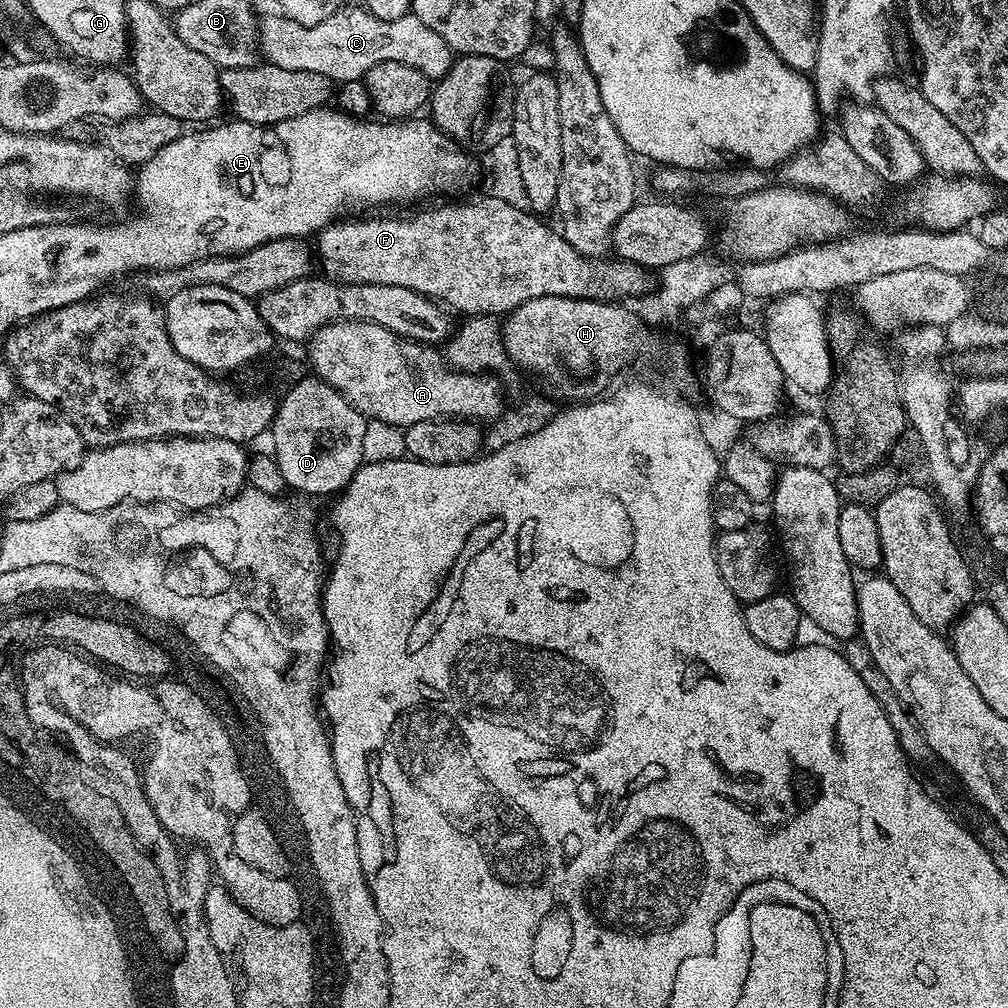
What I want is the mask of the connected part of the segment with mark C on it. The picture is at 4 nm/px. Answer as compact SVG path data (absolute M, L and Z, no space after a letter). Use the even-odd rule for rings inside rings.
M363 6L337 7L332 15L316 23L299 24L281 14L259 21L258 52L267 63L286 70L304 70L325 75L333 82L360 80L370 66L393 60L417 68L429 81L440 80L454 63L448 44L426 22L406 15L393 20L374 18Z

